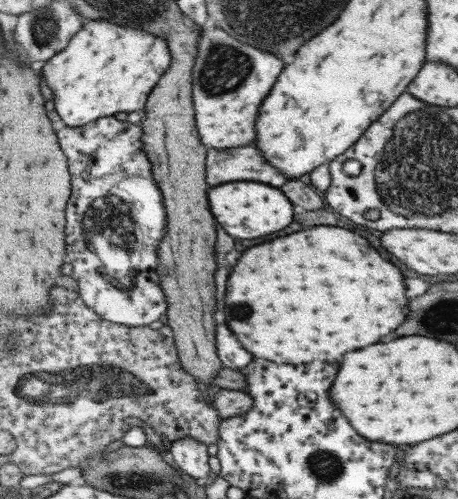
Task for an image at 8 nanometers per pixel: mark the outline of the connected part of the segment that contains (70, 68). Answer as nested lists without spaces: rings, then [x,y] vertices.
[[[88,19],[68,47],[47,62],[43,74],[55,92],[57,112],[65,124],[84,127],[117,112],[141,113],[156,84],[172,65],[171,60],[167,40],[155,34],[110,20]]]

